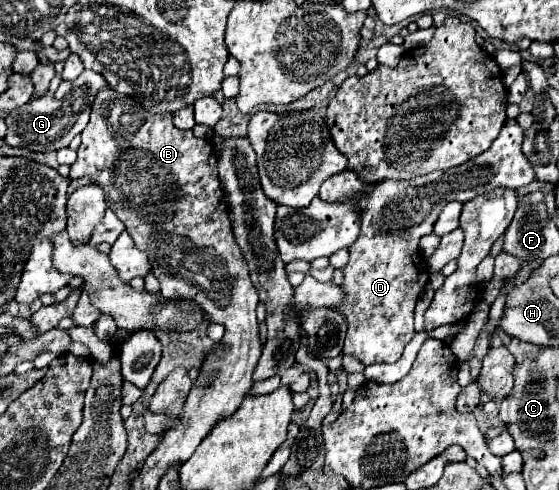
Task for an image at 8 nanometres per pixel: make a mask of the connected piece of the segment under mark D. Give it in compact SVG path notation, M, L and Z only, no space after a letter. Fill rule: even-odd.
M507 119L499 137L491 147L467 161L465 165L433 171L411 181L381 181L381 183L363 183L349 169L329 177L319 191L319 197L325 201L339 201L353 193L367 193L367 199L361 203L361 235L349 247L349 263L345 265L343 287L347 291L345 301L337 307L349 321L343 353L359 359L363 365L373 363L395 363L403 347L415 335L413 331L413 309L421 297L421 289L429 283L429 269L423 257L419 255L419 239L433 233L433 225L451 201L467 203L469 199L487 193L489 189L507 187L517 189L535 179L533 167L523 157L521 151L523 129L515 119Z

